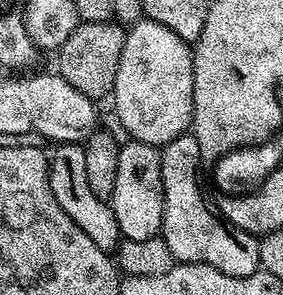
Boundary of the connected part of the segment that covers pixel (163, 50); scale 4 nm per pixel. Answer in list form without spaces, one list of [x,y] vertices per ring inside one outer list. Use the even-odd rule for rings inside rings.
[[[141,18],[127,29],[118,74],[111,90],[116,96],[116,116],[131,139],[163,146],[185,135],[192,123],[193,49],[189,41],[178,38],[174,30]]]

